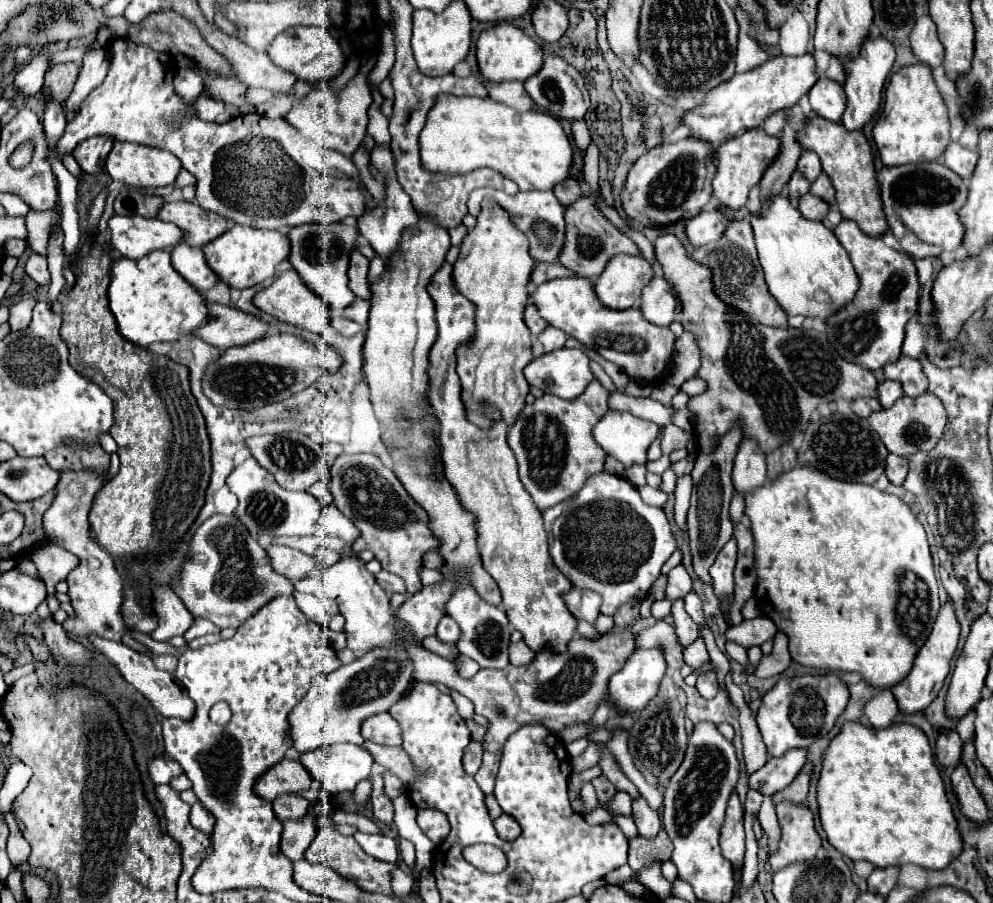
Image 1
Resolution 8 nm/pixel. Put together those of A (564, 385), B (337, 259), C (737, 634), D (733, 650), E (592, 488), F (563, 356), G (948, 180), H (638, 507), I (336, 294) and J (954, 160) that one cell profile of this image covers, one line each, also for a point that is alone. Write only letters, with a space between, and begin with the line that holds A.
A F
B I
C
D
E H
G
J

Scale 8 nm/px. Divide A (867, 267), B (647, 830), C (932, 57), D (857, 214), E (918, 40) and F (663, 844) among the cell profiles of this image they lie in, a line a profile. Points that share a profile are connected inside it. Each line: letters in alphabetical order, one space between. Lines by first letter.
A
B
C E
D
F

